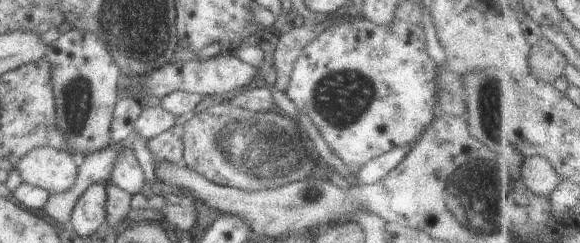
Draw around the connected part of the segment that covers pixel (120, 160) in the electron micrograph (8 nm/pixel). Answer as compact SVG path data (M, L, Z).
M130 141L111 144L118 147L118 155L108 179L109 183L116 185L129 195L139 193L143 187L143 171L133 156Z

